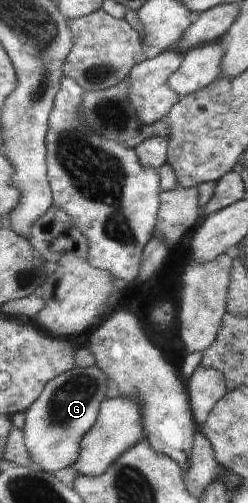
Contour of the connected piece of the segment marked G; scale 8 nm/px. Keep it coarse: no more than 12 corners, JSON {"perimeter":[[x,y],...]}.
{"perimeter":[[74,366],[25,412],[33,463],[76,462],[109,376]]}

